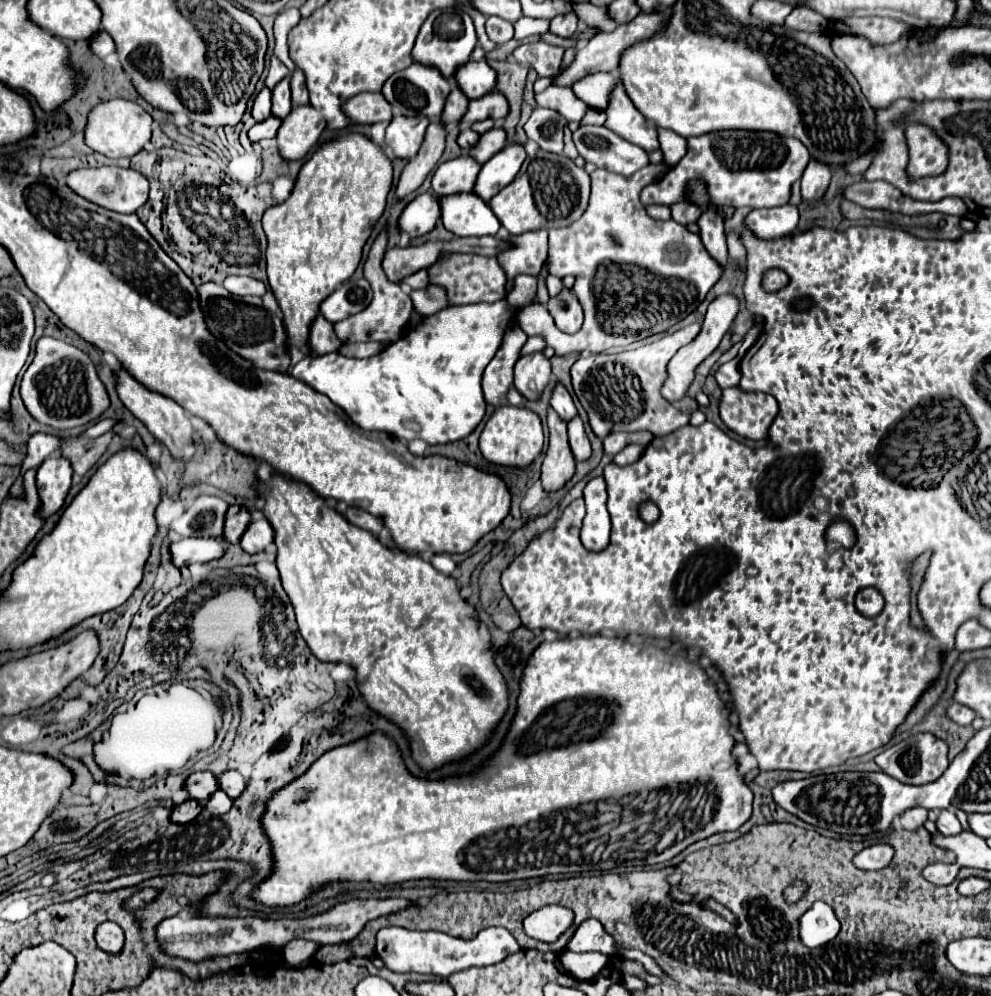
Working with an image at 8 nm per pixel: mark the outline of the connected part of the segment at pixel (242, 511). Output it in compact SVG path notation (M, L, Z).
M231 505L227 509L227 515L225 515L225 527L223 527L223 537L227 543L239 543L243 531L247 529L251 521L251 515L245 507L239 507L239 505Z

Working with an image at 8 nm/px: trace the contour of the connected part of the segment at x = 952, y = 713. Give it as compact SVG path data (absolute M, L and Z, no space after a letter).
M953 703L949 709L947 709L947 717L951 717L955 723L959 725L969 725L973 719L975 719L975 713L971 709L967 709L965 705L957 705Z

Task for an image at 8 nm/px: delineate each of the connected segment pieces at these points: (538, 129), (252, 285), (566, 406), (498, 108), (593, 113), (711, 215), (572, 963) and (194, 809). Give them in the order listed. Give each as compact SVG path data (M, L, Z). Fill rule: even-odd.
M535 107L529 121L525 123L525 133L543 151L563 153L563 125L565 123L567 123L565 117L561 117L559 113L545 107Z
M227 277L223 287L235 295L265 295L265 285L253 277Z
M557 381L555 389L553 389L551 405L555 407L555 411L557 411L557 413L561 415L561 419L565 419L565 421L569 421L573 415L577 415L573 397L571 397L571 393L567 391L567 387L565 387L561 381Z
M495 93L495 95L485 95L483 99L473 99L469 101L469 109L463 115L461 123L473 125L477 121L485 121L485 119L503 119L507 115L507 99L503 99L503 95Z
M587 109L585 117L581 119L581 125L603 125L605 113L601 109Z
M705 211L699 217L699 229L701 229L701 241L707 249L707 253L719 263L727 265L727 243L725 243L725 229L723 229L723 215L719 211Z
M567 949L559 955L559 959L561 959L563 967L571 975L575 975L579 979L591 979L591 977L595 977L603 969L603 965L609 961L609 957L605 953L599 953L599 951L575 953L575 951L567 951Z
M187 799L181 805L175 805L171 811L171 821L173 823L189 823L193 821L201 811L201 805L195 803L195 799Z

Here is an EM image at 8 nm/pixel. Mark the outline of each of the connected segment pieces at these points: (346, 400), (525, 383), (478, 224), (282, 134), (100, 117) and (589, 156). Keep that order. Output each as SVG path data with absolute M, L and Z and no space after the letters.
M505 299L501 301L495 301L495 303L475 303L475 305L455 305L455 307L447 307L431 317L425 317L423 323L419 327L415 327L415 331L409 331L405 333L399 341L387 345L381 353L373 355L373 357L367 357L367 359L351 359L351 357L343 357L339 353L327 353L327 355L307 355L303 361L299 361L297 365L293 365L291 369L291 375L303 383L307 383L309 387L313 387L315 391L327 395L333 403L337 403L339 407L343 407L347 411L347 415L351 417L351 421L355 421L355 425L367 429L367 431L385 431L397 439L403 439L403 441L411 441L415 437L423 439L425 443L429 445L439 445L439 443L451 443L451 441L459 441L463 437L467 437L477 425L479 421L483 419L485 415L485 397L483 397L483 389L481 389L481 377L483 377L483 371L487 367L487 363L495 357L499 345L501 345L501 337L503 337L503 331L505 331L505 325L509 321L509 315L511 315L511 309L509 309L509 303Z
M543 351L523 355L515 365L515 381L513 385L527 399L539 399L541 391L549 383L551 377L551 361Z
M455 193L439 197L441 221L457 237L497 235L501 223L491 207L475 193Z
M313 105L293 107L277 133L279 153L289 161L303 159L317 145L325 127L325 119Z
M111 99L99 103L91 113L89 113L89 123L85 129L85 143L107 157L131 157L137 151L141 151L149 139L151 139L151 115L145 113L137 103L127 101L127 99Z
M579 127L573 133L573 141L585 161L625 177L649 163L647 151L621 139L607 127Z

